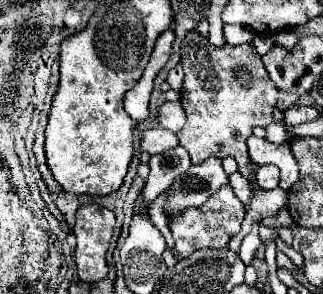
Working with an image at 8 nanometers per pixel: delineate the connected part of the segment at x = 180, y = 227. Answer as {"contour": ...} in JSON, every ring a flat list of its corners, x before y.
{"contour":[[230,185,222,187,202,207,184,209,180,215,174,215,172,219,168,219,168,229,172,231,174,241,176,241,176,251,180,253,180,257,188,257,196,249,202,249,202,247,210,247,210,249,226,247,230,237,240,231,240,223,244,219,244,213,246,213,246,209,238,201,238,197,234,195,232,187]]}

